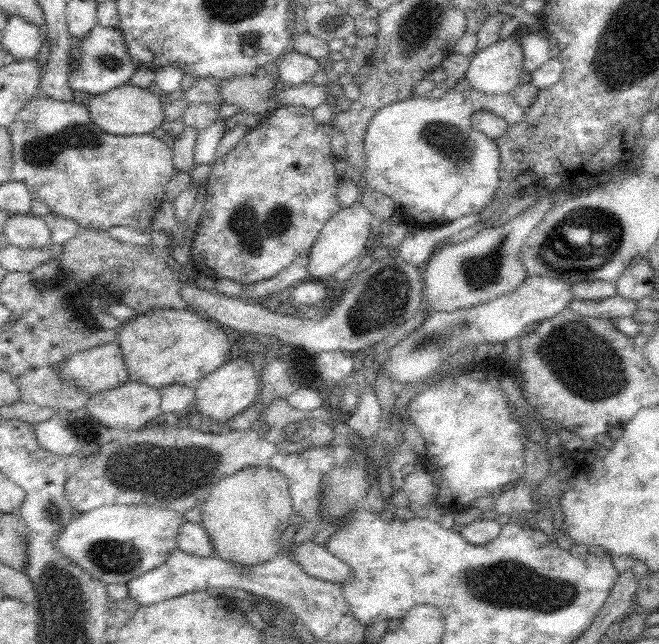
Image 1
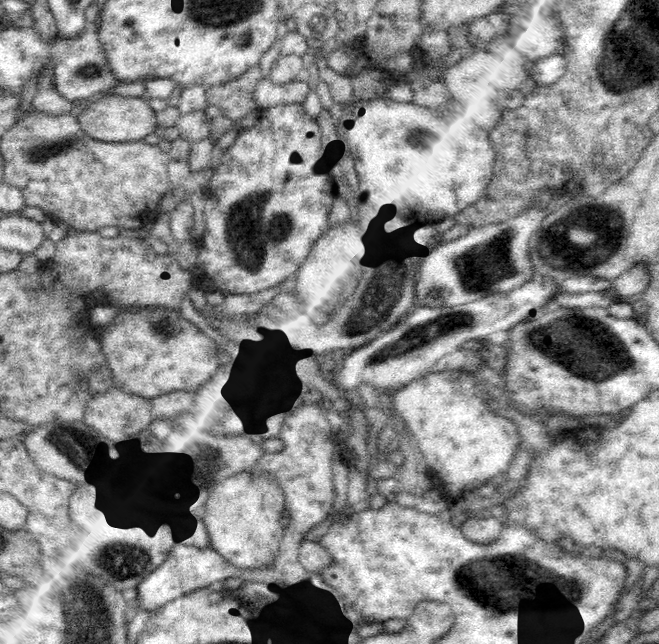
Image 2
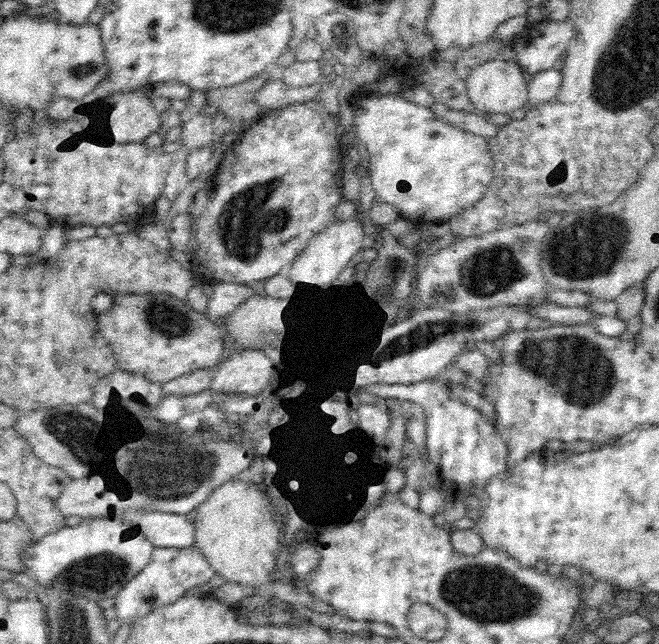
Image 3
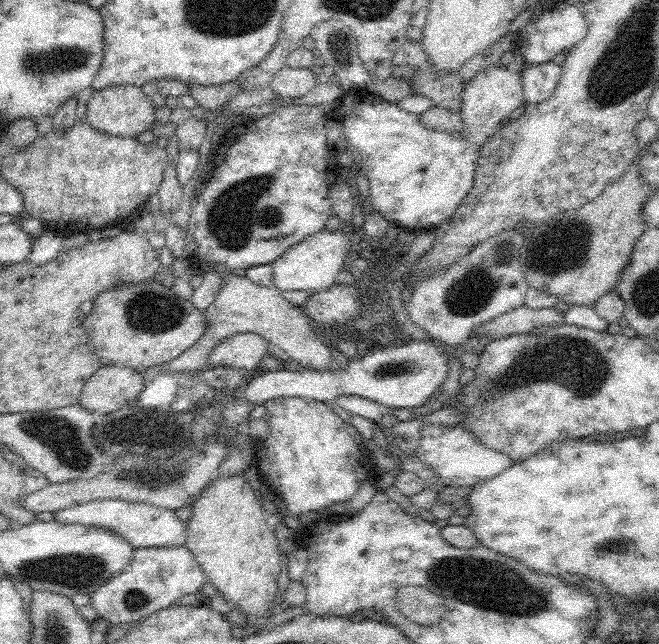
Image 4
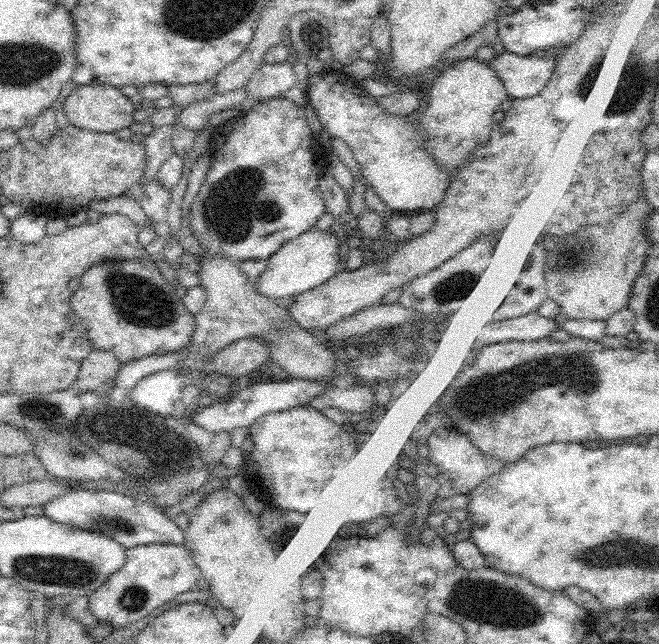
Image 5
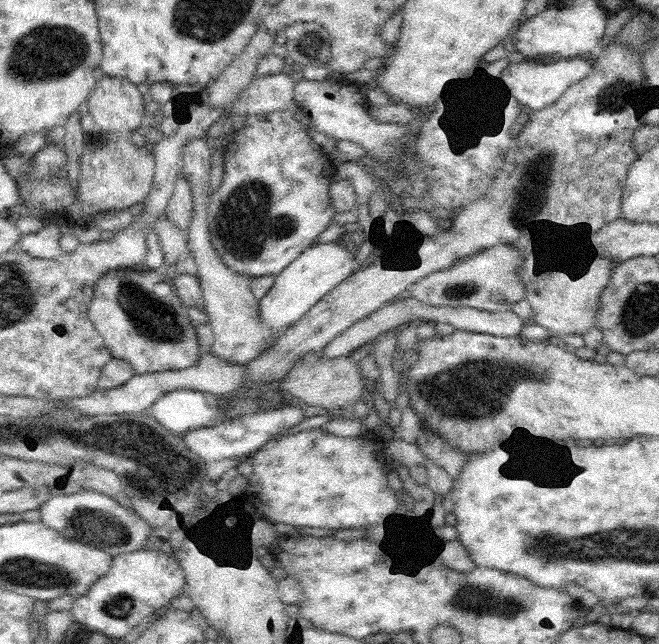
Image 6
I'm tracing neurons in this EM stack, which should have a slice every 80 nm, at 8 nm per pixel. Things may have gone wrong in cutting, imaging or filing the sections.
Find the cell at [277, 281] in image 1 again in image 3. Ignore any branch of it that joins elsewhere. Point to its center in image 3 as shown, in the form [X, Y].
[228, 295]

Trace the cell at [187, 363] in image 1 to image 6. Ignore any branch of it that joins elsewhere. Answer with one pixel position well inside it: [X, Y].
[149, 333]

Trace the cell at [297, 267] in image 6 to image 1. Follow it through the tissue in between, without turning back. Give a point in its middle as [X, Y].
[340, 241]

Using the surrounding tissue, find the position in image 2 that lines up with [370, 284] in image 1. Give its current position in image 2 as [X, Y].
[370, 279]

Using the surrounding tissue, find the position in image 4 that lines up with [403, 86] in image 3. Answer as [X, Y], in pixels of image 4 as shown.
[406, 93]

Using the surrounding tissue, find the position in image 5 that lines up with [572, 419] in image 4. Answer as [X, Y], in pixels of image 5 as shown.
[572, 426]

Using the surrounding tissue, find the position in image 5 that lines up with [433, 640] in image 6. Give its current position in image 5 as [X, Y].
[435, 640]

